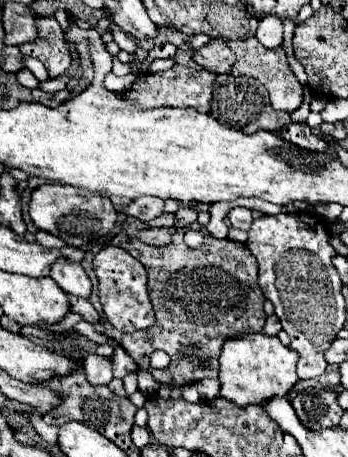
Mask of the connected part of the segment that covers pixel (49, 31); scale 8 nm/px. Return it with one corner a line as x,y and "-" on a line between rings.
38,16
36,18
36,28
38,28
38,40
32,40
32,42
26,42
26,44
20,44
20,52
26,54
26,56
32,56
32,58
38,58
50,78
56,78
56,76
62,76
66,72
66,68
70,66
72,58
70,58
70,50
64,42
64,32
58,24
56,18
52,16

